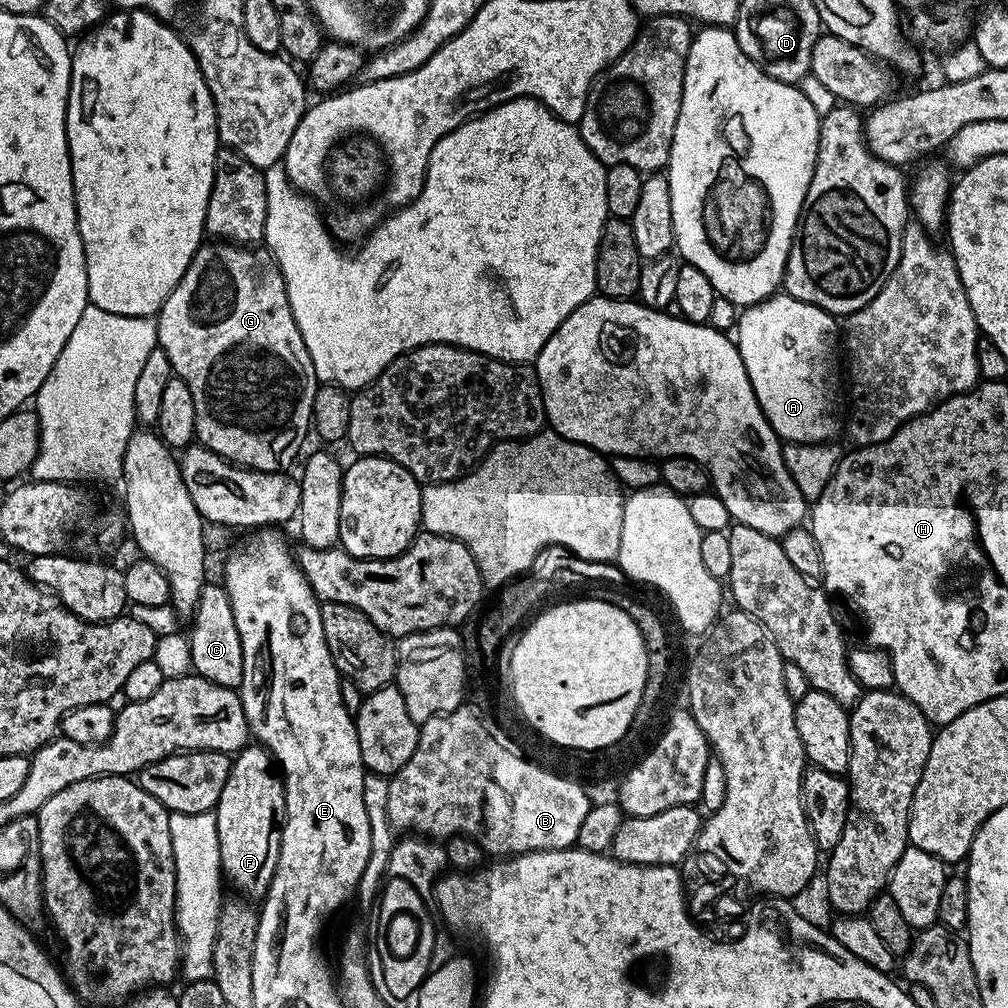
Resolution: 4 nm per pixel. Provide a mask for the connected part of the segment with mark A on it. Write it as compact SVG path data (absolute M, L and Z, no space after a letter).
M777 294L769 296L761 304L747 305L739 313L734 339L760 408L781 441L823 444L836 438L832 436L839 432L841 435L842 412L836 409L836 392L832 389L832 383L836 380L836 352L838 356L842 344L837 317L810 302L796 300L787 294Z

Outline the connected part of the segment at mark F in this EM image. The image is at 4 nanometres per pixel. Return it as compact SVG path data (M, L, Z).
M256 742L249 743L235 753L230 778L226 778L222 798L218 798L214 809L223 879L227 883L229 880L240 891L237 893L249 901L263 901L274 878L285 810L284 781L278 775L277 765L267 748Z

